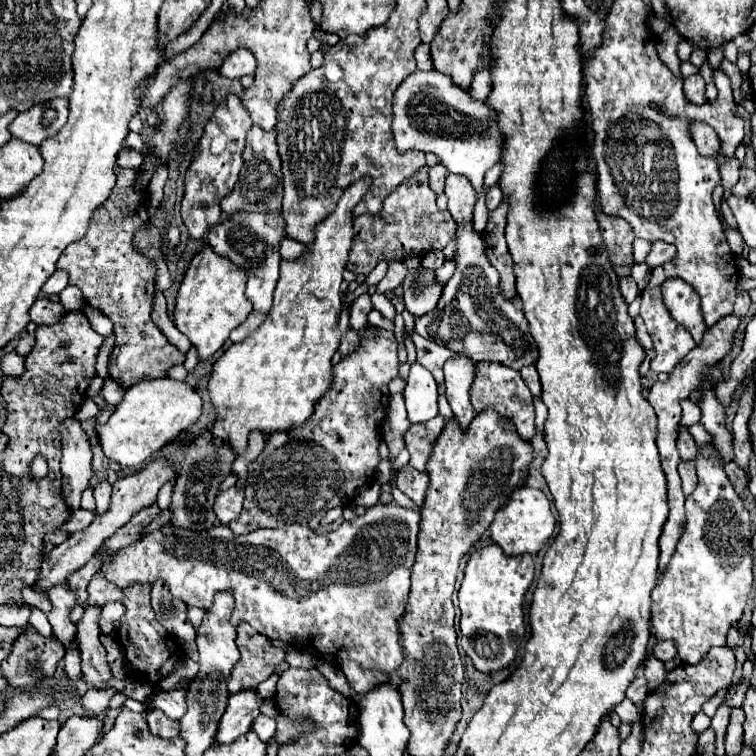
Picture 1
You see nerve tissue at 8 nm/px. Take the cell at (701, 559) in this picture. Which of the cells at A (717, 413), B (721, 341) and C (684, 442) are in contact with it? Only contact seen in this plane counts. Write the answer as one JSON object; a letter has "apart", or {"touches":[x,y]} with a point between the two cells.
{"A":{"touches":[713,441]},"B":{"touches":[671,555]},"C":{"touches":[693,441]}}

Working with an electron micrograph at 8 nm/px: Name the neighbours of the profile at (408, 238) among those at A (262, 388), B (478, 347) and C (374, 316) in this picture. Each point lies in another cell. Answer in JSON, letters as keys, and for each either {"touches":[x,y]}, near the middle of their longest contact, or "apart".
{"A":{"touches":[352,242]},"B":{"touches":[454,222]},"C":"apart"}

